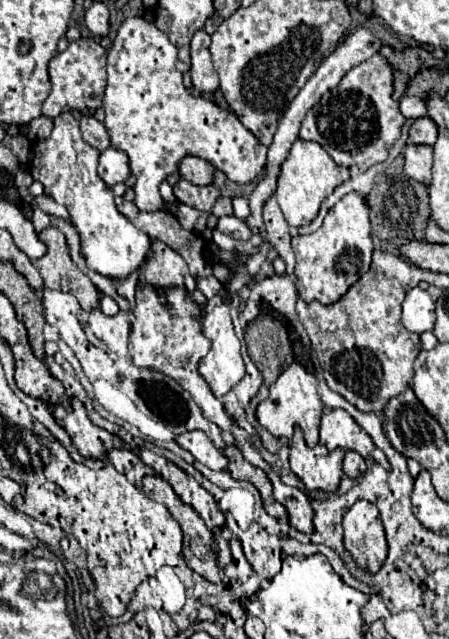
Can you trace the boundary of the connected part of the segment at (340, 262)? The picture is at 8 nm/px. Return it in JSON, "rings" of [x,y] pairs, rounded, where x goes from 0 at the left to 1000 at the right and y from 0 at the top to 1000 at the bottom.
{"rings":[[[797,300],[771,304],[722,341],[722,351],[686,366],[650,372],[659,394],[659,454],[673,469],[708,469],[722,479],[753,473],[775,451],[824,419],[829,372],[824,372],[824,326]]]}

